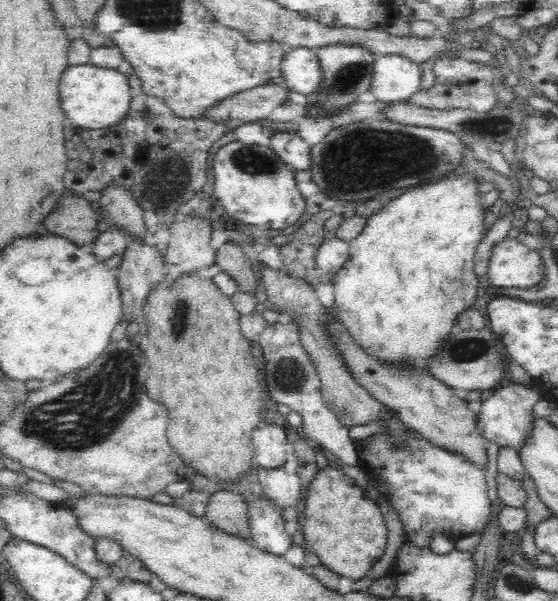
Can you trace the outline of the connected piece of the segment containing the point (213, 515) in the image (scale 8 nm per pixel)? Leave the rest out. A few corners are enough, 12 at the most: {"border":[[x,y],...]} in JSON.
{"border":[[241,493],[209,494],[204,518],[223,532],[251,541]]}

